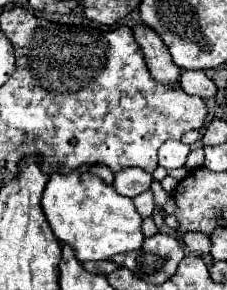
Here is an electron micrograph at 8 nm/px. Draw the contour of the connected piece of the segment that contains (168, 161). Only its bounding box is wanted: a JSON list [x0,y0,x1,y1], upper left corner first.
[159,140,189,168]

